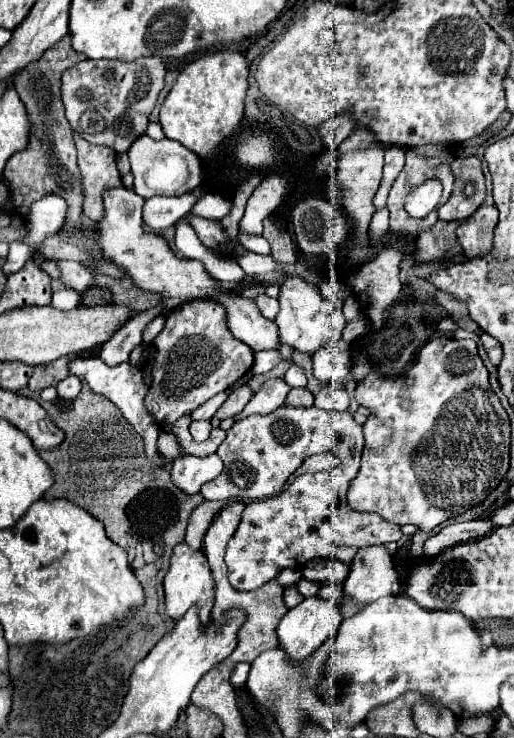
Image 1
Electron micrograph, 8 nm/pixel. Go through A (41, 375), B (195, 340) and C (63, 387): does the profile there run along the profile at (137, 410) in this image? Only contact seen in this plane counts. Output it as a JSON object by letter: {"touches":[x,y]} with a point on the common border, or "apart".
{"A":{"touches":[69,365]},"B":{"touches":[148,412]},"C":{"touches":[77,376]}}

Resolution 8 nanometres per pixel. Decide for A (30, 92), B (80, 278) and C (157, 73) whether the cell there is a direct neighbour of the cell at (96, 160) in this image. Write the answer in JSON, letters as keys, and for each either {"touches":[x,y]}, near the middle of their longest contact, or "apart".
{"A":{"touches":[79,172]},"B":"apart","C":{"touches":[96,144]}}

